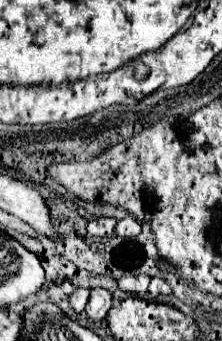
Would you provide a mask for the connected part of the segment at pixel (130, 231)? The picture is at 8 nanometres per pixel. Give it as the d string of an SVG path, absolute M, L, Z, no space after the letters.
M124 217L118 221L116 225L116 233L122 235L122 237L136 237L140 233L140 223L134 219L134 217Z

